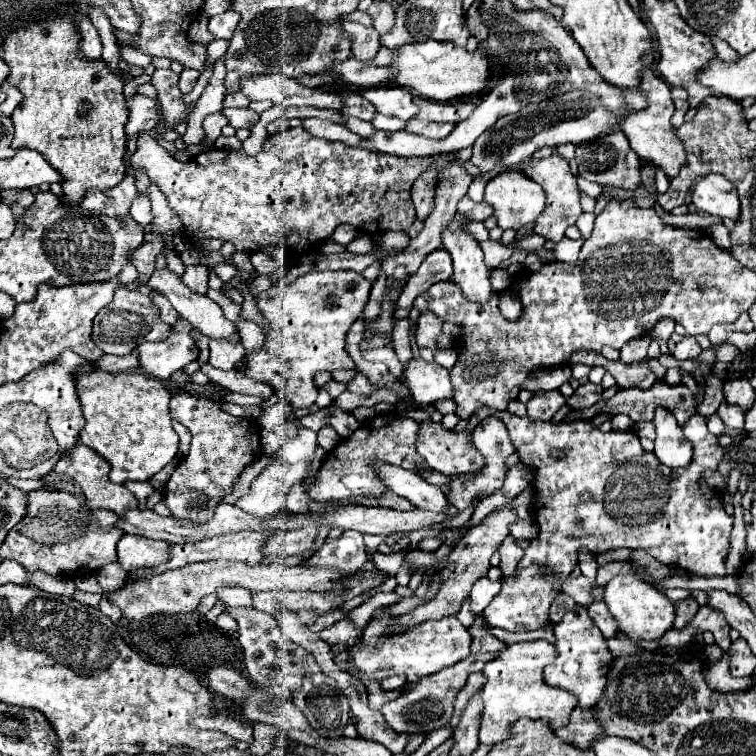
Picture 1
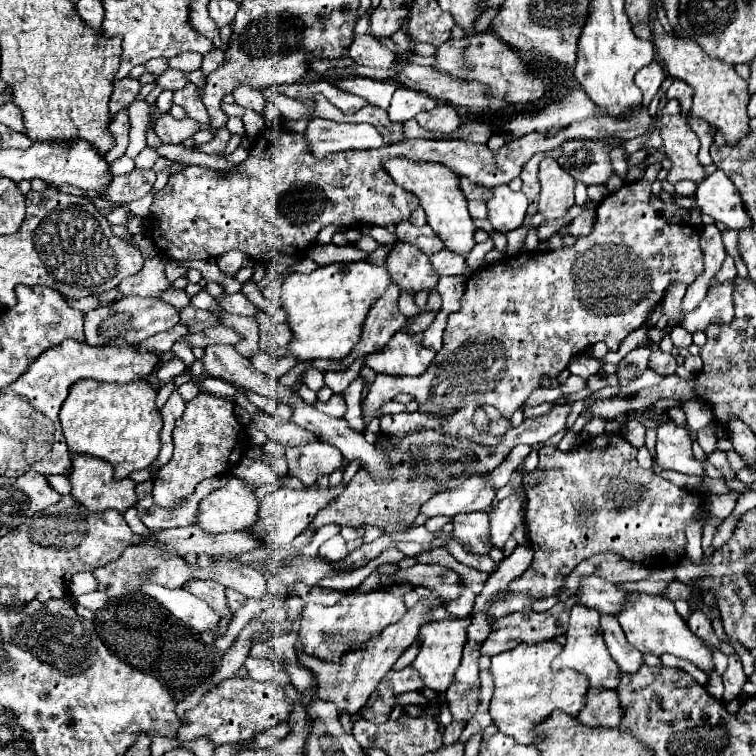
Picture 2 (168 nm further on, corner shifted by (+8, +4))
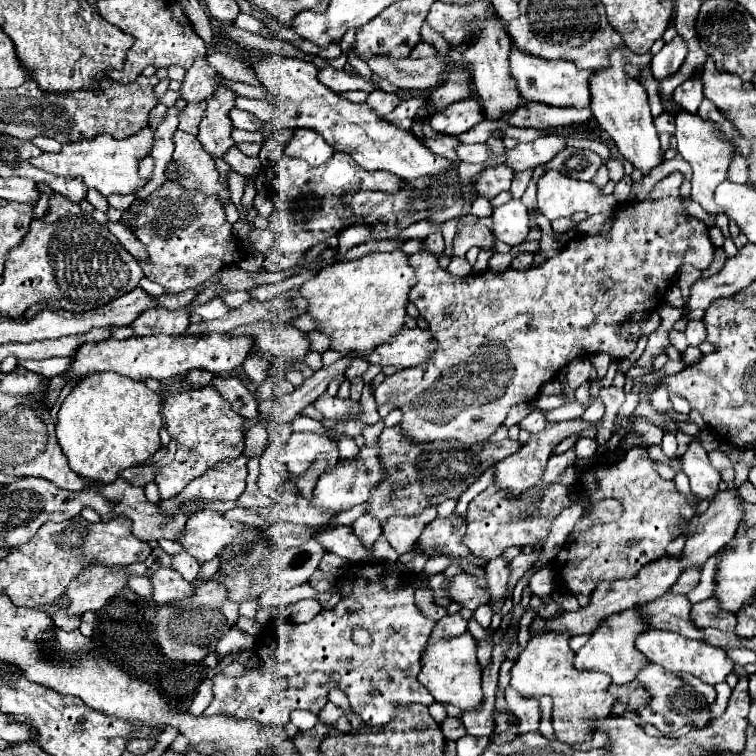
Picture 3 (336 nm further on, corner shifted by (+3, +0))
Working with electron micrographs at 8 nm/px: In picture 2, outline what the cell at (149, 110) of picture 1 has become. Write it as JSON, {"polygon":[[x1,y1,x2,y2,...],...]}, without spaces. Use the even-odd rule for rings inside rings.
{"polygon":[[161,114,155,120,155,132,163,140,163,144,181,144,185,138,191,138,191,134,201,128,203,126,199,122,193,122,191,118,175,120,171,114]]}

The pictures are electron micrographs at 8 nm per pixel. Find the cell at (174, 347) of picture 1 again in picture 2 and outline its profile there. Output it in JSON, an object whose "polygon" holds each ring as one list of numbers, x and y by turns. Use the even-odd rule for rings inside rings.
{"polygon":[[217,324,213,328,207,328,203,332,189,332,185,334,179,342,187,342,189,346,209,346,209,344,237,344,239,342,239,334,233,332,231,328,225,328,223,324]]}

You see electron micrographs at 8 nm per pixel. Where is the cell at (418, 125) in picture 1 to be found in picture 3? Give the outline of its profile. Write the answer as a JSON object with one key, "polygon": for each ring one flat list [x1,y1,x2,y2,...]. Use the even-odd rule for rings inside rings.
{"polygon":[[466,98,466,100,450,104,442,112,434,114,430,118,430,126,436,132,458,136,458,134,468,132,470,128,474,128,482,120,484,120,484,114,482,114,480,102,476,98]]}

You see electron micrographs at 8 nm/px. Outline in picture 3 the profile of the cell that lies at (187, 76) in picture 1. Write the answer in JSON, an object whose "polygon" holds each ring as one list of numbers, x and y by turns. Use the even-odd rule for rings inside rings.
{"polygon":[[196,102,196,104,188,104,182,114,180,114,180,130,188,132,188,134,196,134,198,132,198,124,202,120,202,114,206,110,206,102]]}

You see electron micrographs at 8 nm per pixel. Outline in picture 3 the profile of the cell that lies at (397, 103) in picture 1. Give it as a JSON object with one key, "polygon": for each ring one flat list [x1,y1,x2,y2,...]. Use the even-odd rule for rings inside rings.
{"polygon":[[324,66,318,70,318,80,326,84,334,92,348,92,348,90,372,90,372,84,366,82,360,74,348,74,344,70,336,70,332,66]]}

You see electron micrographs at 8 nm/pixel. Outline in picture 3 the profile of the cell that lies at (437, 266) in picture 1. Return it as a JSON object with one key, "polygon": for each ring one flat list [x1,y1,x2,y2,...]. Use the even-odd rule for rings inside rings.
{"polygon":[[454,256,454,258,450,260,448,270,450,270,450,274,454,274,454,276,466,276,466,274,472,272,472,266,468,264,466,258,458,258,458,256]]}

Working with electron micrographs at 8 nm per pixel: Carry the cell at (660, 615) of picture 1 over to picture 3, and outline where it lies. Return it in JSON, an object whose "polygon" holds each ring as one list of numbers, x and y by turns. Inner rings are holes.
{"polygon":[[650,628,648,632,640,634,640,638,636,640,636,648,654,664,660,664,664,666,666,670,674,672,674,674,680,674,680,672,686,672,686,674,692,674,696,678,700,678,702,682,706,684,720,684,726,680,726,676,734,670,734,662,726,656,726,652,722,648,714,648,714,646,708,646,704,642,698,642,698,640,688,640,688,638,682,638,680,634,676,632,668,632,668,630,656,630,656,628]]}

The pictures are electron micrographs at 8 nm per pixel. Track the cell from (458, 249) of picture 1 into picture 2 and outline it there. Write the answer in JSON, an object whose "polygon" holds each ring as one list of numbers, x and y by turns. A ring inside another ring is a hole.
{"polygon":[[393,158,385,164,385,170,391,174,391,178,411,190,425,214,427,214,427,224,437,232,437,236,443,240,445,248,461,254,463,258,471,252,471,248,475,246,475,224,467,212,467,200,463,198,463,192,459,190,459,178,445,166,441,164,431,164,431,162,411,162,411,160,403,160,403,158]]}

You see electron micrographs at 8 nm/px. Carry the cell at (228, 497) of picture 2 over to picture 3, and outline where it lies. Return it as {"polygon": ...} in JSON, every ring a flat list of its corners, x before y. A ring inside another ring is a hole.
{"polygon":[[200,510,188,518,176,542,182,544,184,552,204,564,212,560,224,546,228,546,242,528,244,526,240,522,226,520,220,516,220,512]]}

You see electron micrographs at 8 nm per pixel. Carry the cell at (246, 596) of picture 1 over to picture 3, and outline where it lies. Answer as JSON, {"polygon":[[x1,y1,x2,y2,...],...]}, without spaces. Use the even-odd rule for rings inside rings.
{"polygon":[[178,552,172,556,172,568,178,570,182,574,182,578,188,582,192,582,200,572,200,564,186,552]]}

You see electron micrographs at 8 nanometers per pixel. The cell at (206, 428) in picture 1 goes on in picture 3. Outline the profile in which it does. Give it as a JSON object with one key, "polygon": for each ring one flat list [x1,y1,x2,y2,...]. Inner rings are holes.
{"polygon":[[212,386,192,388,186,392,168,396,164,400,162,416,164,416,164,426,168,434,176,440,176,448,178,448,174,460,162,466,154,478,162,500,168,500,180,494,190,480,214,468,216,462,226,458,238,458,244,452,246,418,236,414,230,402,224,400]]}

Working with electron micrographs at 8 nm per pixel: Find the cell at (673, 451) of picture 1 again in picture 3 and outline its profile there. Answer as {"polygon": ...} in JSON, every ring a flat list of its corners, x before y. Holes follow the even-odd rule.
{"polygon":[[694,440,680,460,684,474,690,478,692,494,696,494,700,500,712,498,718,492,718,484,722,478,720,474,716,478,716,468,710,464,708,454,700,446,700,442]]}

